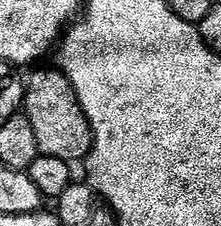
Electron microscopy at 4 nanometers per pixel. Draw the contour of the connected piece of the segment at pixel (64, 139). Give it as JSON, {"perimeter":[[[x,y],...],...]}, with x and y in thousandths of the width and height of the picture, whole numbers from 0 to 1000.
{"perimeter":[[[271,296],[181,301],[149,310],[172,319],[127,323],[104,504],[158,571],[158,611],[186,650],[186,686],[285,699],[317,717],[380,712],[421,659],[421,562],[403,549],[394,504],[348,442],[312,341]]]}

